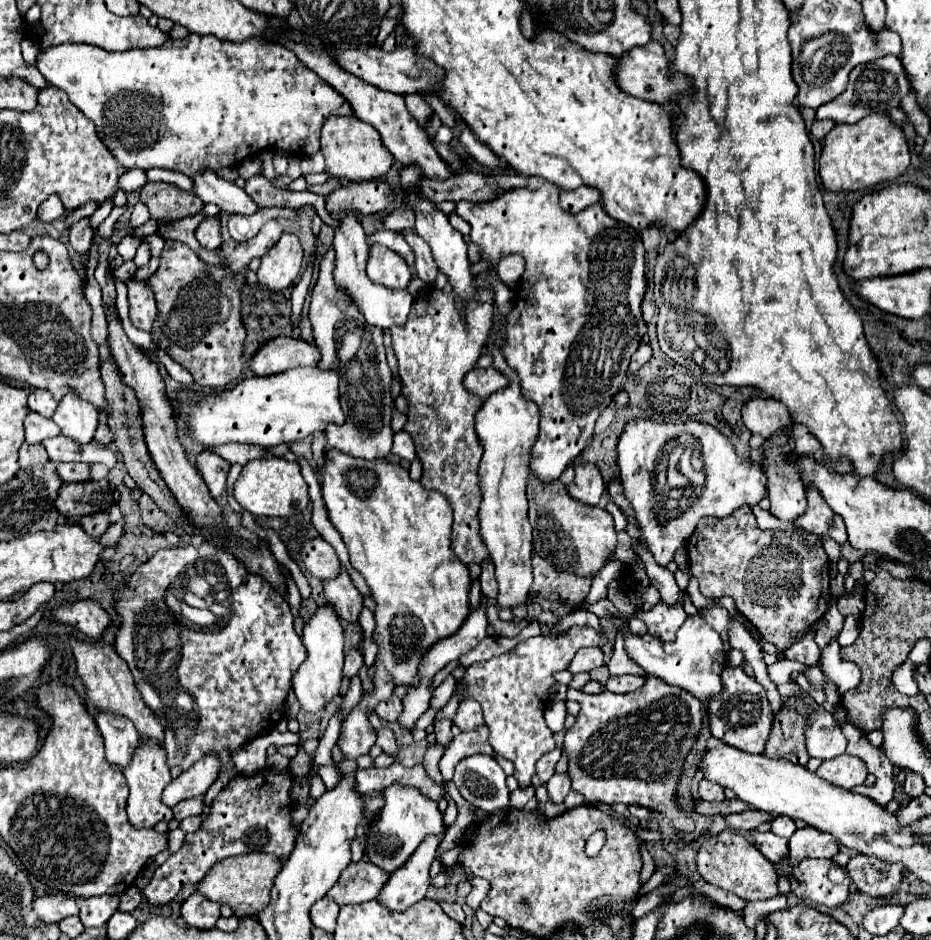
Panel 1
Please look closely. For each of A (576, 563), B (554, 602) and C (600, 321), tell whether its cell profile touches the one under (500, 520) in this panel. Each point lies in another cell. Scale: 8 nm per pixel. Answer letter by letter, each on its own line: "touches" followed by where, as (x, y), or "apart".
A: touches (527, 514)
B: touches (532, 575)
C: touches (525, 399)

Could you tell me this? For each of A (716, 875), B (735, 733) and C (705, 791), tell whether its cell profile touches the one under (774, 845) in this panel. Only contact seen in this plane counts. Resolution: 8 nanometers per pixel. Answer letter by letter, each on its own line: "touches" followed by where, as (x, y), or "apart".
A: touches (759, 850)
B: apart
C: apart

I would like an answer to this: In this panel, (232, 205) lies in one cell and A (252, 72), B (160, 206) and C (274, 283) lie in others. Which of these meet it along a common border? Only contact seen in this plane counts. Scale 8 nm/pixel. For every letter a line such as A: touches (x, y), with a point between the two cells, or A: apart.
A: touches (202, 171)
B: touches (197, 196)
C: apart

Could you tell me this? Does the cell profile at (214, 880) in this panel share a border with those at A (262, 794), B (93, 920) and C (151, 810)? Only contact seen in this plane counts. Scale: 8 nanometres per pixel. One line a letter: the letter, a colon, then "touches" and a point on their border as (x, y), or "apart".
A: touches (238, 855)
B: apart
C: apart

